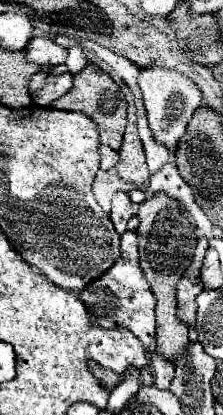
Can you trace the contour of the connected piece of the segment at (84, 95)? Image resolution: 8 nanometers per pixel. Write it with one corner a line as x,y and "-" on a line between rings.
88,64
82,72
74,74
74,86
70,92
66,92
62,98
58,98
52,108
58,110
80,110
86,116
90,116
100,130
100,140
102,144
110,146
112,150
120,150
122,144
122,134
126,130
126,98
120,90
120,86
110,78
108,72
98,68
96,64

